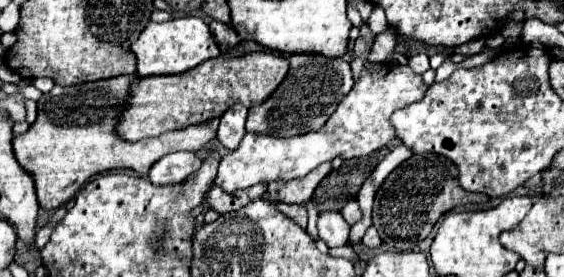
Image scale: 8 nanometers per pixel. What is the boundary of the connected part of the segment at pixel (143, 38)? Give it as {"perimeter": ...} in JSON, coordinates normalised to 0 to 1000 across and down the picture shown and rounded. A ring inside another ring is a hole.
{"perimeter":[[[349,58],[307,65],[300,79],[264,79],[246,137],[236,152],[232,188],[243,202],[243,267],[246,274],[282,274],[282,267],[321,267],[353,238],[371,209],[392,195],[367,79]]]}

